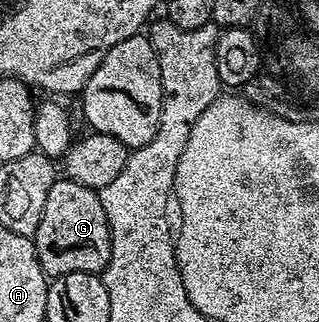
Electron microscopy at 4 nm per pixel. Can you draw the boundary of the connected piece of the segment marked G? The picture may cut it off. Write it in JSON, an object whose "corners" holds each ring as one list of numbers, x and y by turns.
{"corners":[[67,178,56,179,54,186,50,186,50,194,46,194,46,206,42,206,42,218,38,222,34,239,40,265,49,278,79,272,103,273,112,257,112,231,108,225,106,210,102,210,99,191]]}

